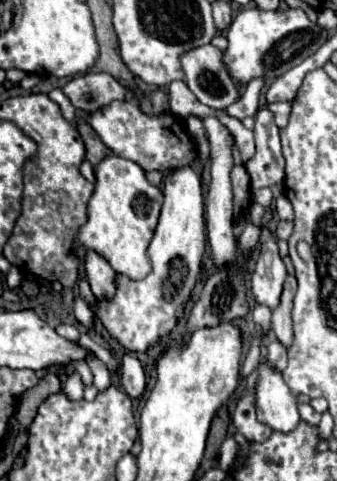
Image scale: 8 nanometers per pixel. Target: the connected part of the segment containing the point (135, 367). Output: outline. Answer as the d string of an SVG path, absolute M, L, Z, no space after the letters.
M124 355L122 367L120 367L120 383L122 383L124 391L134 399L144 393L146 377L144 377L144 369L136 357Z

